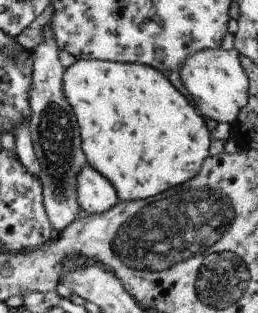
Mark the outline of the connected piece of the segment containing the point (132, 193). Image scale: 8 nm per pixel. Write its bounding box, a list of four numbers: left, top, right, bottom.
[66,59,213,201]

